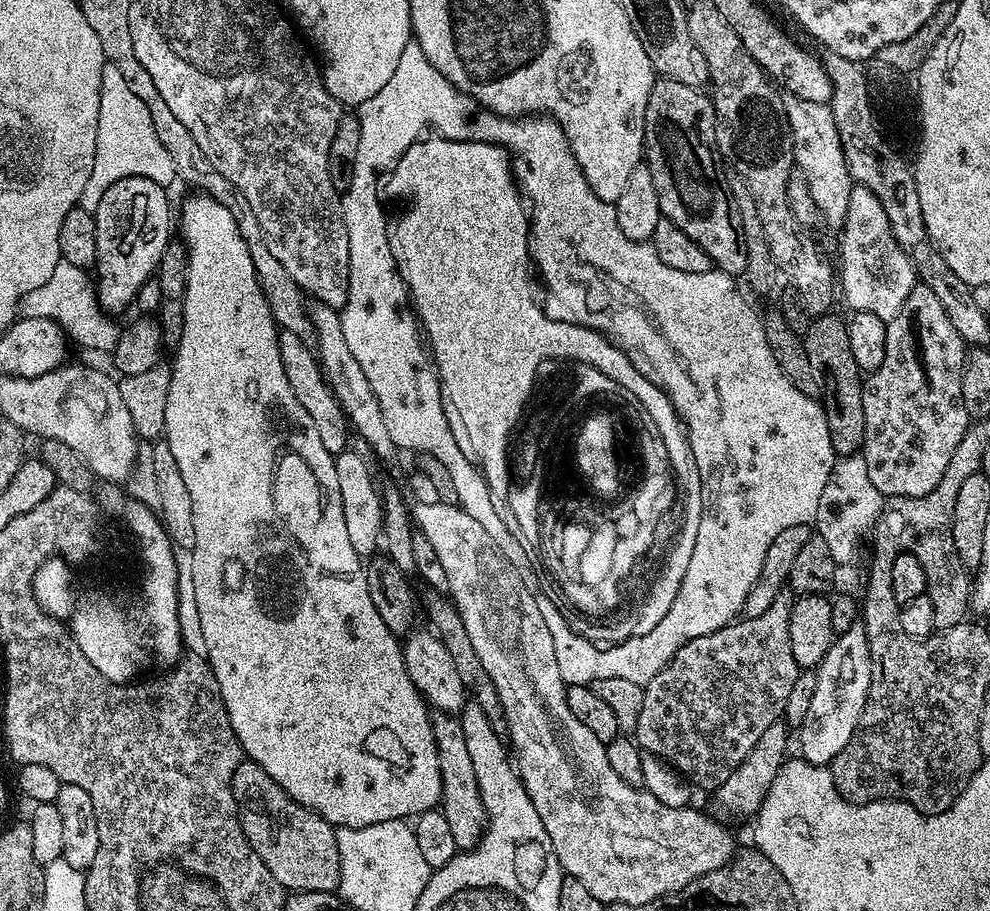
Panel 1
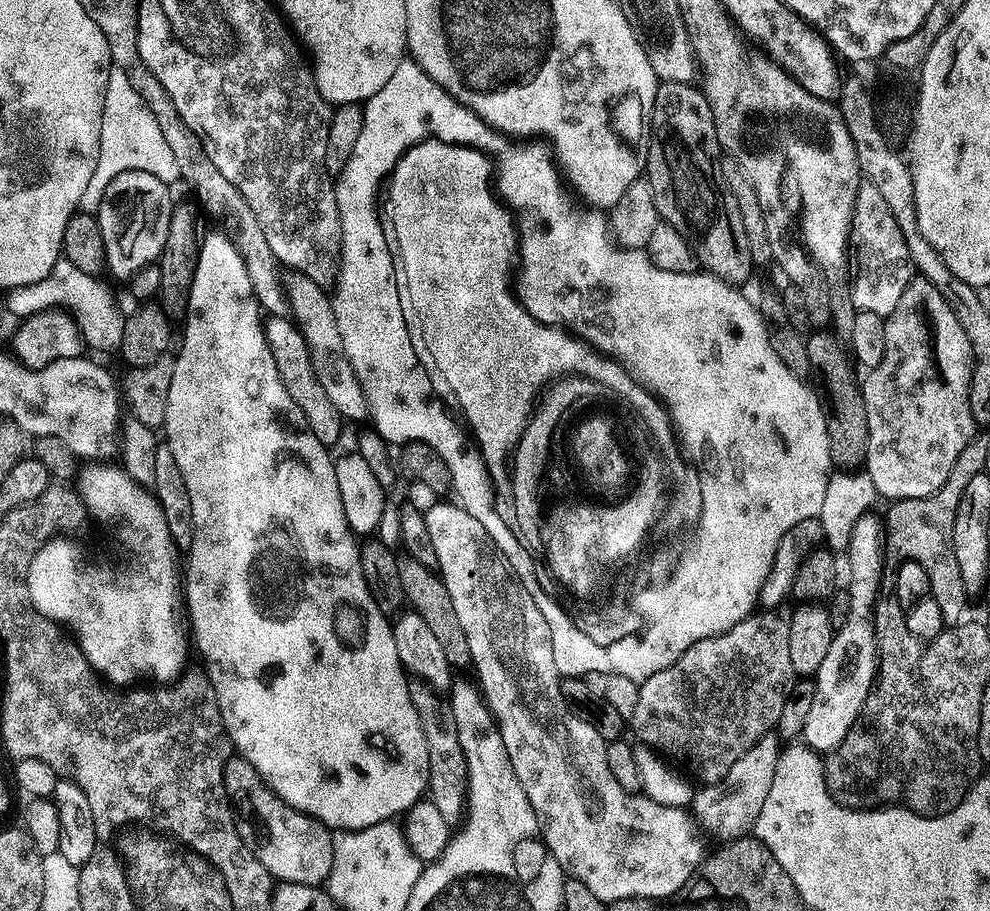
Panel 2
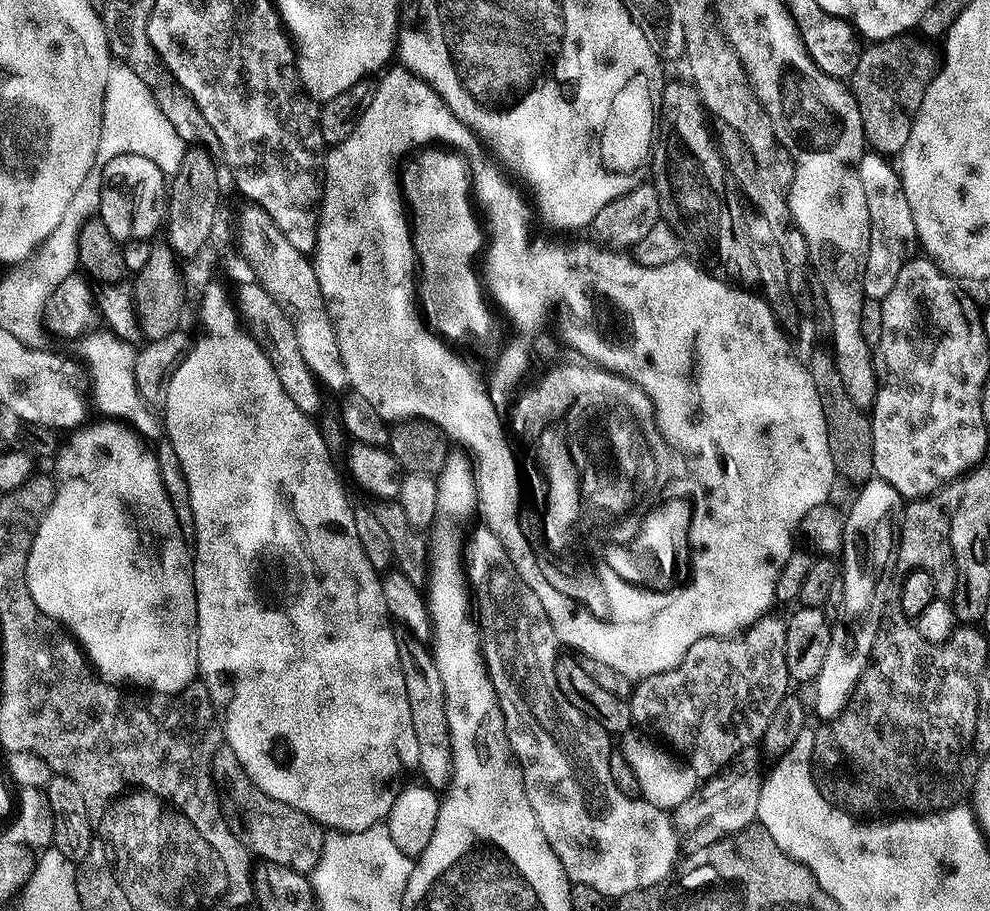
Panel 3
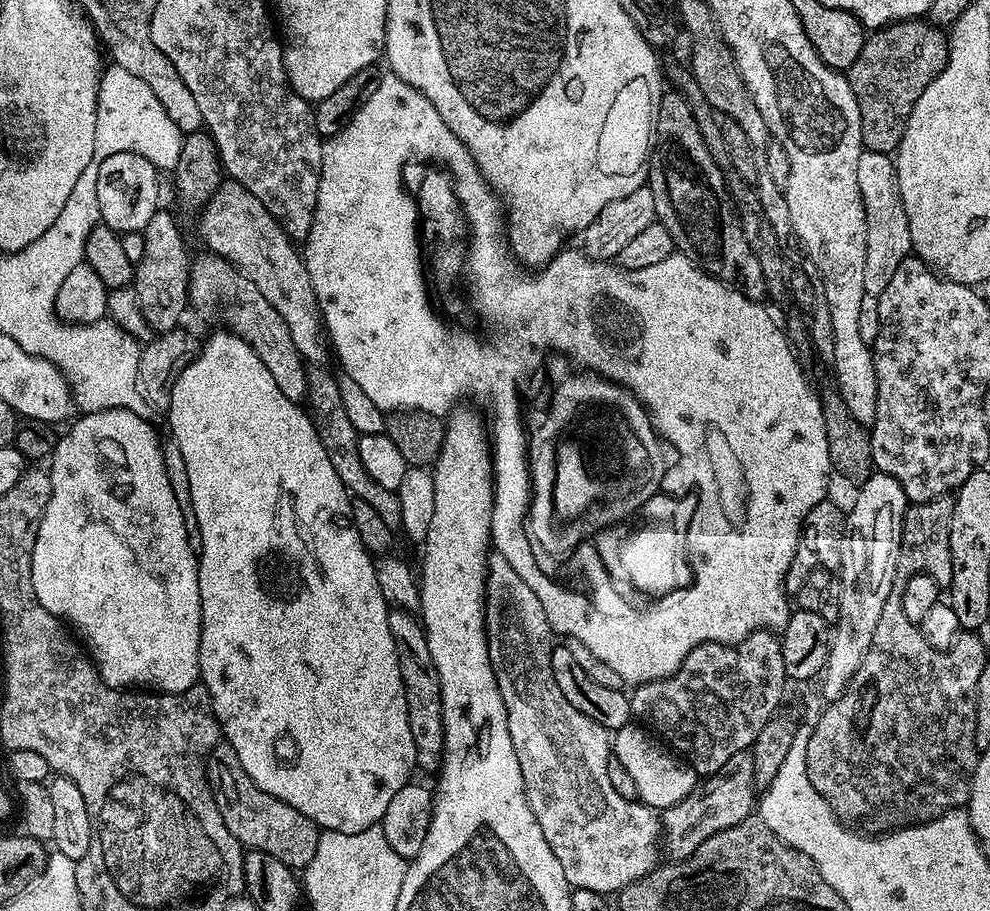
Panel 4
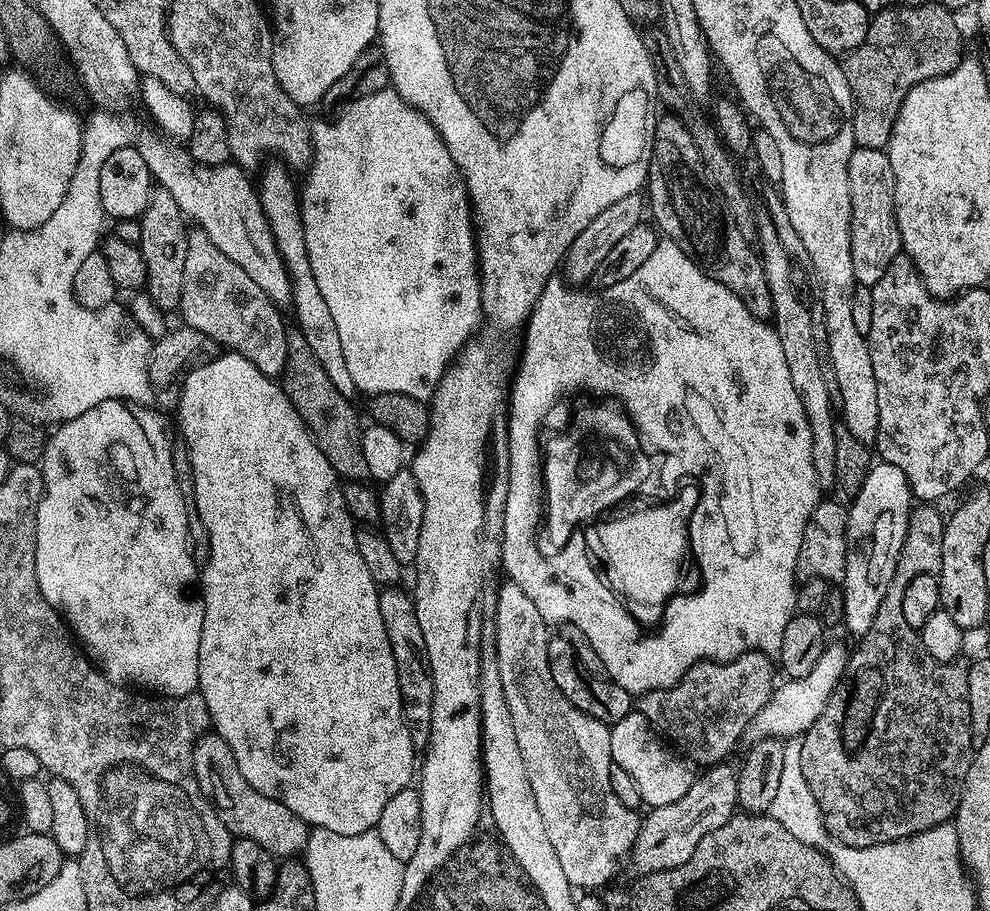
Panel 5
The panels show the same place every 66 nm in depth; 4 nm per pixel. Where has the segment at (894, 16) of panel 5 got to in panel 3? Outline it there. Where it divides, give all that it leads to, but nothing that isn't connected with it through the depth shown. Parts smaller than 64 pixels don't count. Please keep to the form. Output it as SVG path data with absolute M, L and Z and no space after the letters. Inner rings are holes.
M908 38L881 40L868 46L864 53L862 52L855 57L855 59L857 58L856 69L852 72L850 91L860 111L862 126L864 127L864 139L873 153L885 158L899 157L900 151L906 146L906 141L910 139L914 118L922 106L922 98L926 94L928 84L932 81L938 67L937 57L932 57L931 50L924 46L920 48L912 46Z

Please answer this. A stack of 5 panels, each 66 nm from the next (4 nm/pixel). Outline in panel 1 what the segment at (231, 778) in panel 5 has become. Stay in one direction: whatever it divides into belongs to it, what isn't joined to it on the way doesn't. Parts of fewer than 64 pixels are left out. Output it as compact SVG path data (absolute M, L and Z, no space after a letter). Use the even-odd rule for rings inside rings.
M247 758L241 759L238 770L234 770L234 778L232 779L232 793L236 799L236 809L240 811L240 825L244 831L245 838L250 842L252 852L258 854L258 858L262 858L262 862L266 862L266 870L270 870L270 874L276 880L281 888L289 893L293 892L323 892L325 894L335 893L340 882L340 859L338 858L338 842L336 841L336 828L323 820L317 812L302 806L292 796L286 794L286 790L282 790L282 786L278 786L278 782L274 782L274 778L270 778L270 774L266 774L266 770L262 770L262 766L255 764L253 760Z

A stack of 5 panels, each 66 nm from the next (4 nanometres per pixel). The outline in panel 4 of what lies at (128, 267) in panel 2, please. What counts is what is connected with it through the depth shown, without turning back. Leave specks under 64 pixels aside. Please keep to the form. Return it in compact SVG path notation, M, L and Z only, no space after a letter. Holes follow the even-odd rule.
M137 152L110 154L110 158L102 161L98 166L98 210L102 223L121 234L143 233L161 207L160 180L156 175L156 165Z

